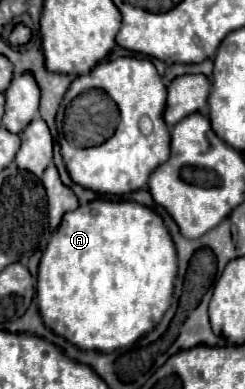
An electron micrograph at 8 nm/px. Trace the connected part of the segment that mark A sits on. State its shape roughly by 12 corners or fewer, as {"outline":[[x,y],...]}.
{"outline":[[131,200],[67,212],[39,264],[43,324],[79,350],[137,342],[177,256]]}

